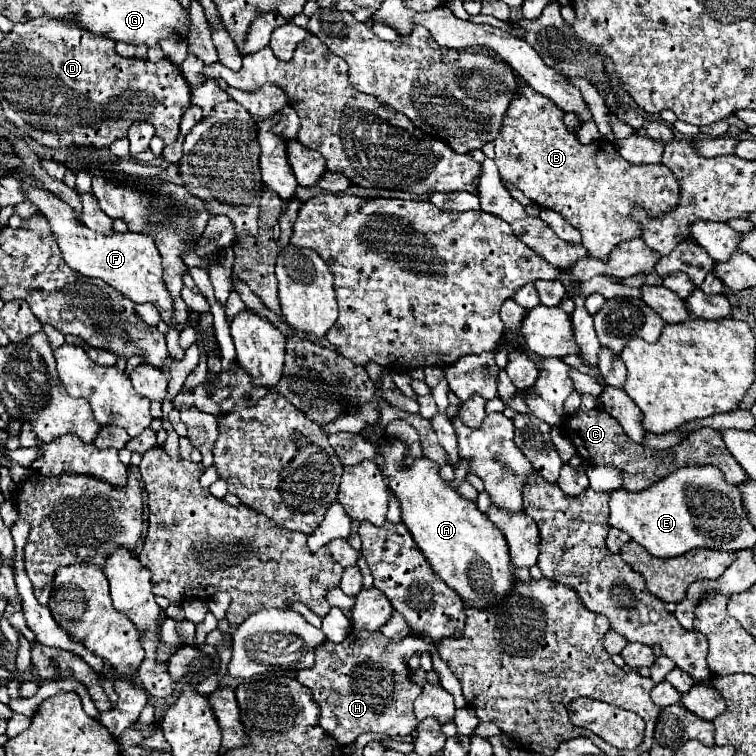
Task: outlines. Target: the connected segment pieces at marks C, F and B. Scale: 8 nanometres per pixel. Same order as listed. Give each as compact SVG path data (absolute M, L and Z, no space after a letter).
M593 408L591 412L581 412L577 410L573 416L565 416L563 418L563 430L567 434L567 438L571 440L571 444L575 446L577 456L581 456L587 464L603 464L603 466L615 466L621 472L621 480L623 480L623 488L625 490L645 490L647 486L651 486L653 482L657 482L659 478L665 478L667 474L675 472L677 468L683 466L717 466L727 484L739 484L747 480L745 470L741 470L741 466L737 466L737 462L733 462L733 456L729 454L721 434L717 430L711 428L699 428L689 432L677 446L667 448L667 450L653 450L647 448L643 444L633 442L621 428L621 424L607 414L603 408Z
M21 182L21 190L29 202L33 202L39 212L47 218L55 240L61 248L63 260L83 276L91 278L101 278L103 282L111 284L115 290L125 294L133 302L153 302L159 312L163 322L171 324L171 310L173 310L173 300L169 296L169 290L163 284L163 266L161 266L161 256L159 250L153 242L153 238L137 232L111 232L111 234L99 234L89 230L83 222L79 222L77 214L73 208L63 202L57 194L35 188L27 182Z
M515 74L517 94L513 96L505 116L501 130L495 138L495 162L499 166L501 178L505 184L513 184L527 198L537 202L539 206L551 208L559 212L571 226L575 226L583 236L583 246L589 256L607 258L609 252L625 240L639 238L641 228L631 220L631 206L641 204L647 206L651 214L663 214L677 202L677 178L663 164L629 164L619 154L617 148L607 140L595 140L591 144L581 144L573 132L567 130L563 116L565 112L551 102L547 96L535 92L525 80Z

